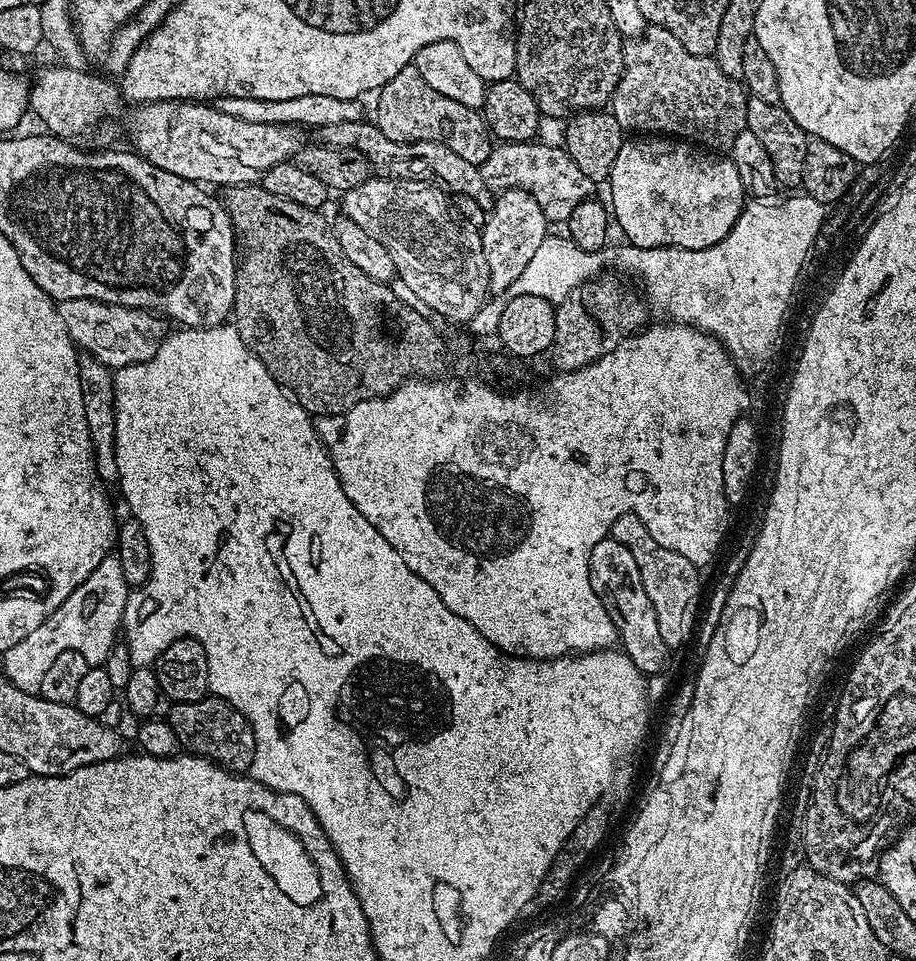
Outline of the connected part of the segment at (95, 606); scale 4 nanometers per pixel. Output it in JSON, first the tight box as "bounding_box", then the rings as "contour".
{"bounding_box":[2,554,129,678],"contour":[[[110,554],[102,558],[102,562],[98,562],[98,570],[94,570],[94,574],[90,574],[90,578],[86,578],[86,582],[82,582],[82,586],[78,586],[78,590],[74,590],[74,594],[70,594],[70,598],[66,598],[66,602],[62,602],[62,606],[58,606],[58,610],[54,610],[46,622],[42,622],[42,626],[2,653],[3,675],[8,678],[38,678],[46,674],[54,658],[58,658],[58,654],[66,654],[66,650],[80,652],[90,666],[103,665],[118,643],[129,591],[126,578],[122,578],[119,555]]]}

